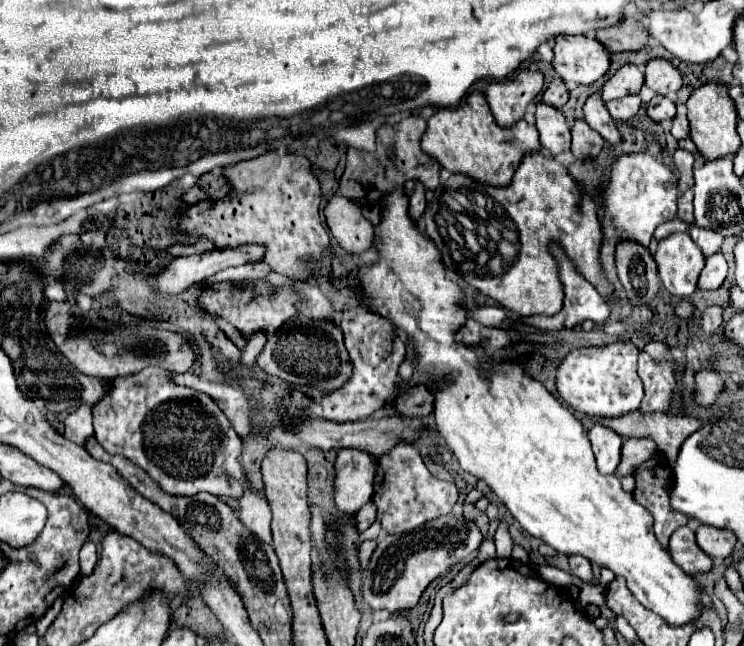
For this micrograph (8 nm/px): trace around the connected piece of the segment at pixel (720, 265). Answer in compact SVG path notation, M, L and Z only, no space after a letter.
M714 253L706 259L706 267L700 273L700 281L698 287L700 289L718 289L722 285L722 281L726 279L726 259L722 253Z

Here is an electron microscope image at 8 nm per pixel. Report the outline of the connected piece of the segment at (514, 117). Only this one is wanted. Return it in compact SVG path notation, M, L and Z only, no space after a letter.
M522 71L506 83L490 83L486 87L486 101L494 113L500 127L512 127L518 123L528 103L540 95L544 89L544 79L540 71Z

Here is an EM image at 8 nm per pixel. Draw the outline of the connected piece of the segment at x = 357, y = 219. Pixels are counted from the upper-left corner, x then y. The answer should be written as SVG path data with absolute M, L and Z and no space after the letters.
M332 195L324 215L332 237L346 253L360 255L374 245L374 225L362 215L354 201Z

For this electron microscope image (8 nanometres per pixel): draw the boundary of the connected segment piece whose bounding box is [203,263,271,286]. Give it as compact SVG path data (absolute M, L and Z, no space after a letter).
M244 264L237 267L230 267L228 269L219 271L203 280L203 285L211 285L212 283L226 282L226 281L243 281L243 280L257 280L265 278L271 273L271 269L267 264Z

